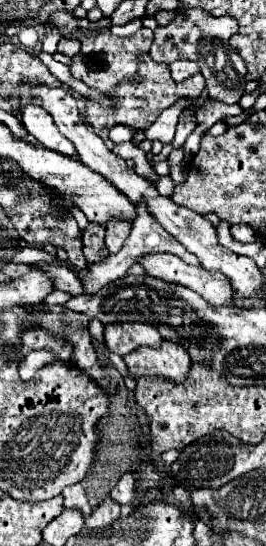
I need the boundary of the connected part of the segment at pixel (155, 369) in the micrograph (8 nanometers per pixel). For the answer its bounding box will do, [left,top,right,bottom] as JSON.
[123,341,191,383]

